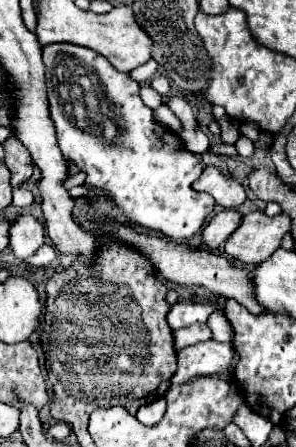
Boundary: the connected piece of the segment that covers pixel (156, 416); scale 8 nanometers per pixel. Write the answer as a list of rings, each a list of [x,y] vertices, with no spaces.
[[[159,398],[159,400],[151,402],[151,404],[141,406],[135,416],[137,416],[137,420],[139,420],[141,424],[153,426],[153,424],[157,424],[157,422],[161,420],[163,414],[165,414],[165,398]]]

